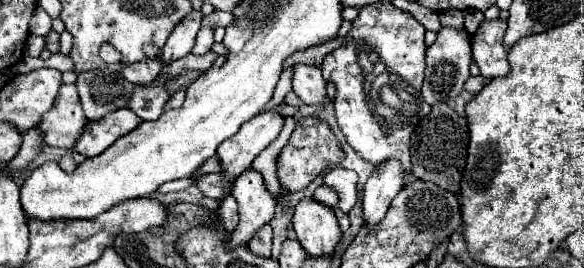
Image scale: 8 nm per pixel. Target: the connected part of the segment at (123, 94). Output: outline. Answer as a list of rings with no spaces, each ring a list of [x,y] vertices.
[[[92,70],[78,74],[76,88],[88,120],[100,120],[110,112],[128,106],[136,84],[130,84],[122,74],[108,70]]]

